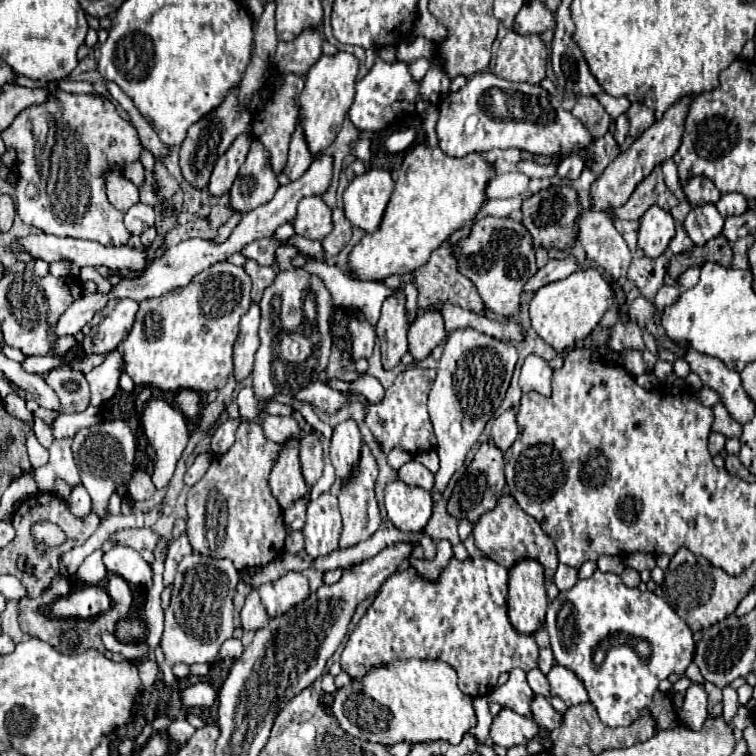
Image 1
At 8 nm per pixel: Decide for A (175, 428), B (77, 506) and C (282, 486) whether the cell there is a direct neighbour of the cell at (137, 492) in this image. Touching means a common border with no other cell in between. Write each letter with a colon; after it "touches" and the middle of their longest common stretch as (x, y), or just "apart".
A: touches (151, 480)
B: apart
C: apart

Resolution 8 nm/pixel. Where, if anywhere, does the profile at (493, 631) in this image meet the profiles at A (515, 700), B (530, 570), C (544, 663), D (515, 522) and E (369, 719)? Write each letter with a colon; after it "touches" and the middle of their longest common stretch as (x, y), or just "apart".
A: touches (518, 667)
B: touches (507, 612)
C: touches (537, 657)
D: touches (497, 563)
E: touches (422, 659)

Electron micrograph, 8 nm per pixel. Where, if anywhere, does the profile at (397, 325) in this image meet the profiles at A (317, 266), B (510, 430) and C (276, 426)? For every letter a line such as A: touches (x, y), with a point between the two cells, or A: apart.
A: touches (381, 306)
B: apart
C: apart

